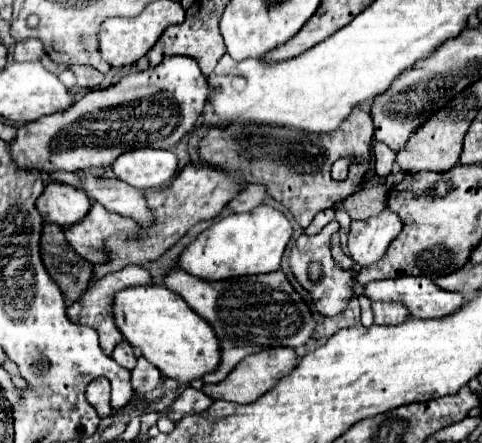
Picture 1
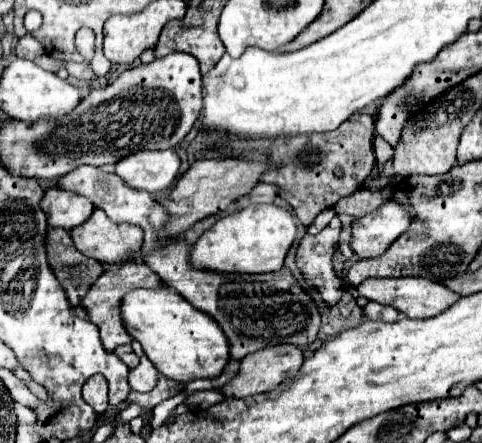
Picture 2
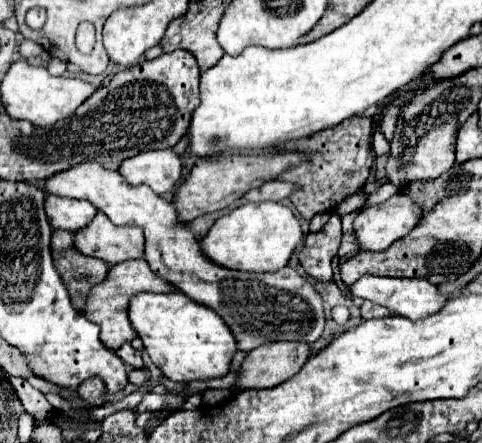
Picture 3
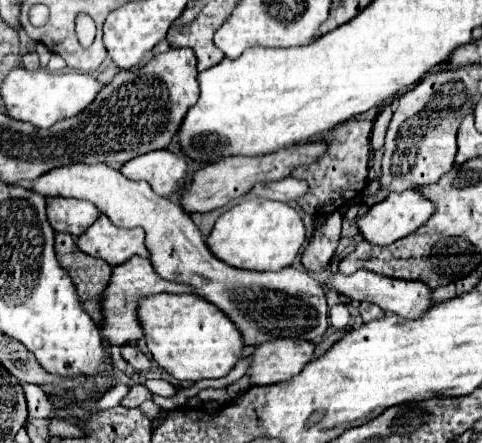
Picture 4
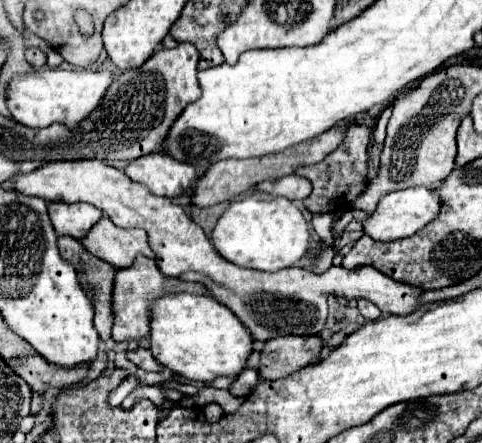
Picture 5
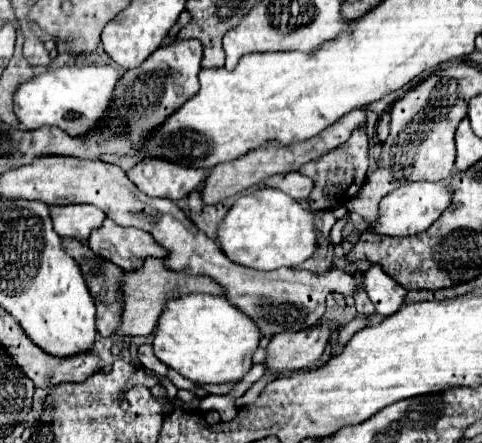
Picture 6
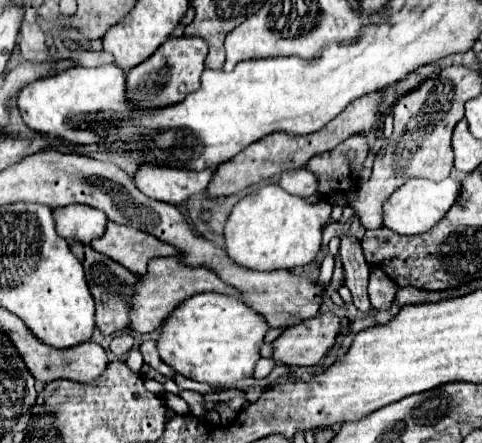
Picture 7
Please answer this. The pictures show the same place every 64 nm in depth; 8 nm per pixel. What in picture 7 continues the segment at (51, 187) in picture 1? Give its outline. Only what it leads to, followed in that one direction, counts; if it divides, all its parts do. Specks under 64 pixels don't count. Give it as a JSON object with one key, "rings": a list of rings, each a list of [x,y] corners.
{"rings":[[[70,204],[64,208],[54,208],[56,232],[66,240],[78,240],[90,244],[96,236],[104,234],[106,214],[84,204]]]}

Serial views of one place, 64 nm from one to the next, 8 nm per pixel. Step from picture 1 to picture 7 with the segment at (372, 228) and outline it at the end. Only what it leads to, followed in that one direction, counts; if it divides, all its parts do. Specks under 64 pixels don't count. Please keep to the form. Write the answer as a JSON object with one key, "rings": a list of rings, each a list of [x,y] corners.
{"rings":[[[448,176],[442,182],[422,180],[422,178],[408,180],[404,186],[400,186],[384,202],[384,228],[390,228],[396,234],[422,234],[422,232],[428,232],[434,224],[438,224],[438,220],[444,218],[444,214],[456,202],[458,192],[460,192],[460,180],[456,176]]]}

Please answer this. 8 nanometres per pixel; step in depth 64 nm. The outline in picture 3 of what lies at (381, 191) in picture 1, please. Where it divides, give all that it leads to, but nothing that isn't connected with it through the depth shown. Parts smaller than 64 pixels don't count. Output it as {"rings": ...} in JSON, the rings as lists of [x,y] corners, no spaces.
{"rings":[[[356,192],[356,194],[348,196],[346,200],[342,200],[342,202],[338,204],[336,212],[338,212],[340,216],[342,216],[342,214],[350,214],[350,212],[358,212],[358,210],[364,208],[366,200],[368,200],[368,194],[364,194],[364,192]]]}

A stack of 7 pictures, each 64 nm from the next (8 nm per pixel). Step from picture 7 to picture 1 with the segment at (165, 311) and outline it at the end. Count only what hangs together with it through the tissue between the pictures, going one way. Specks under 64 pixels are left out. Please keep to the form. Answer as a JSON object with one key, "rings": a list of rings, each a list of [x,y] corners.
{"rings":[[[126,266],[126,268],[122,268],[122,270],[114,272],[114,274],[108,274],[108,276],[104,276],[104,278],[94,280],[94,284],[80,296],[80,300],[72,302],[72,304],[66,308],[66,316],[68,316],[72,322],[76,322],[76,324],[92,326],[92,328],[98,332],[98,336],[100,336],[100,348],[102,348],[106,354],[110,354],[112,348],[124,340],[124,338],[120,336],[120,330],[114,326],[114,320],[112,320],[112,300],[114,300],[114,294],[116,294],[118,290],[128,288],[128,286],[138,286],[138,284],[148,284],[148,282],[152,282],[152,280],[150,280],[150,274],[148,274],[146,268],[142,268],[142,266]]]}

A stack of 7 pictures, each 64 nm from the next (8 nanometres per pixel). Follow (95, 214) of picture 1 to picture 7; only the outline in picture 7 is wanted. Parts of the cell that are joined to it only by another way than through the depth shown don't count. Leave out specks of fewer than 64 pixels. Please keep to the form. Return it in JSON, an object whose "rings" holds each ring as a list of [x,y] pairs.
{"rings":[[[108,222],[104,236],[92,240],[90,246],[104,256],[112,256],[112,260],[138,276],[146,272],[150,258],[178,254],[174,246],[156,240],[152,234],[116,222]]]}

